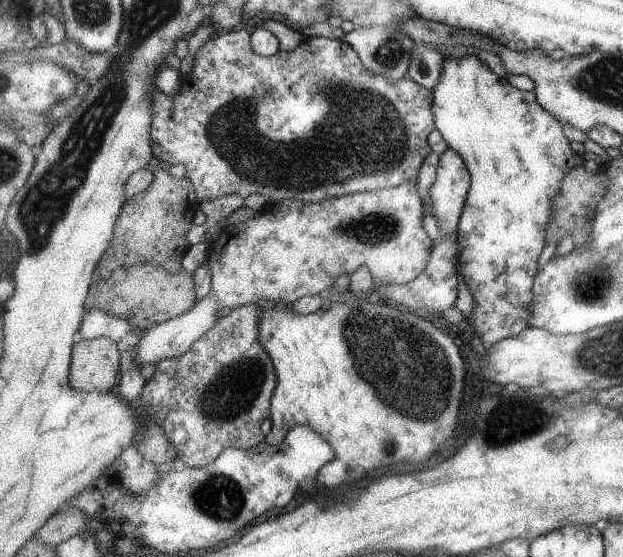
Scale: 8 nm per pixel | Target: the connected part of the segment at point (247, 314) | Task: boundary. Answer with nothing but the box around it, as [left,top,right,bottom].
[143,304,278,469]

